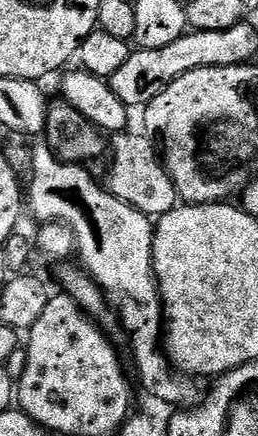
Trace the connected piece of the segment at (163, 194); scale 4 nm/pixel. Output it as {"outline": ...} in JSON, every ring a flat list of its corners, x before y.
{"outline":[[126,130,114,135,110,144,108,141,108,151,110,148,113,153,109,156,109,173,103,184,112,196,127,202,127,206,139,210,144,216,159,218,178,207,179,197,154,141,148,135,132,136,131,133]]}

